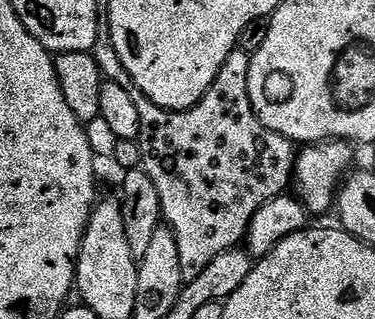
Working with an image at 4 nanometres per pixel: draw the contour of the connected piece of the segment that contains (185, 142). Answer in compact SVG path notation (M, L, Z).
M99 21L98 43L92 51L94 59L102 70L103 79L120 84L120 88L132 96L136 108L140 108L142 131L137 141L142 150L140 166L148 176L152 176L152 184L156 184L156 192L160 192L165 225L173 230L176 248L180 248L183 283L191 282L200 276L200 272L204 272L204 268L208 268L208 264L212 264L212 260L216 260L216 256L220 256L220 252L241 247L252 224L252 216L256 216L256 212L264 208L268 200L278 198L291 189L296 146L289 138L269 130L256 116L248 96L250 55L240 48L233 50L228 60L224 60L224 68L220 68L216 80L195 106L187 110L165 110L152 104L152 100L148 100L148 96L134 86L132 76L128 76L120 56L116 56L116 48L111 40L109 21Z

